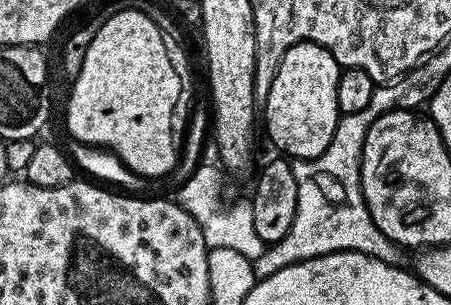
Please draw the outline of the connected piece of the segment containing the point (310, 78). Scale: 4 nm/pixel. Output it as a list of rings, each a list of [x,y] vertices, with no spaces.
[[[296,43],[287,49],[287,53],[283,53],[283,61],[279,61],[271,89],[263,101],[263,131],[265,127],[270,141],[281,150],[278,152],[294,160],[314,159],[323,153],[323,149],[327,149],[327,145],[331,145],[331,137],[339,118],[337,86],[342,70],[335,57],[331,57],[331,53],[317,43]]]

